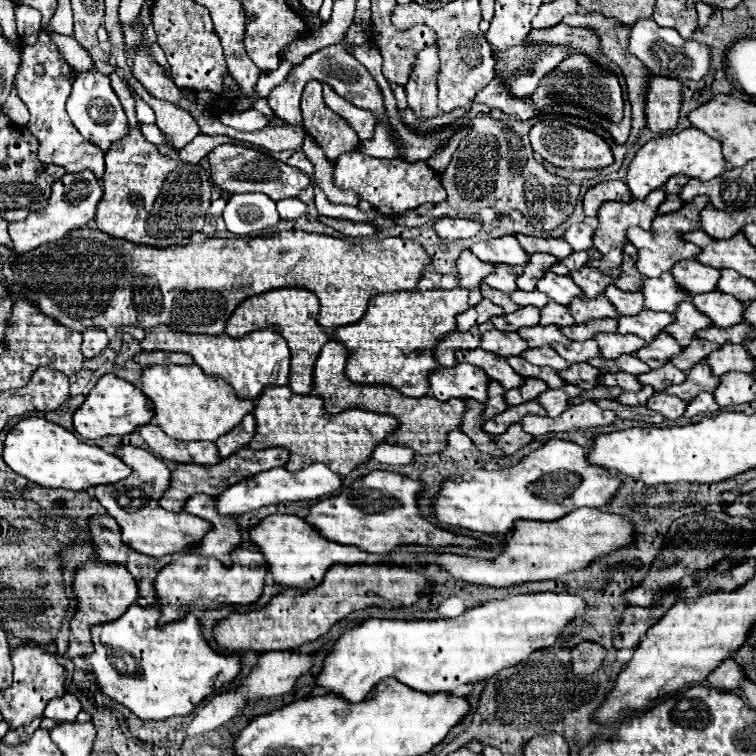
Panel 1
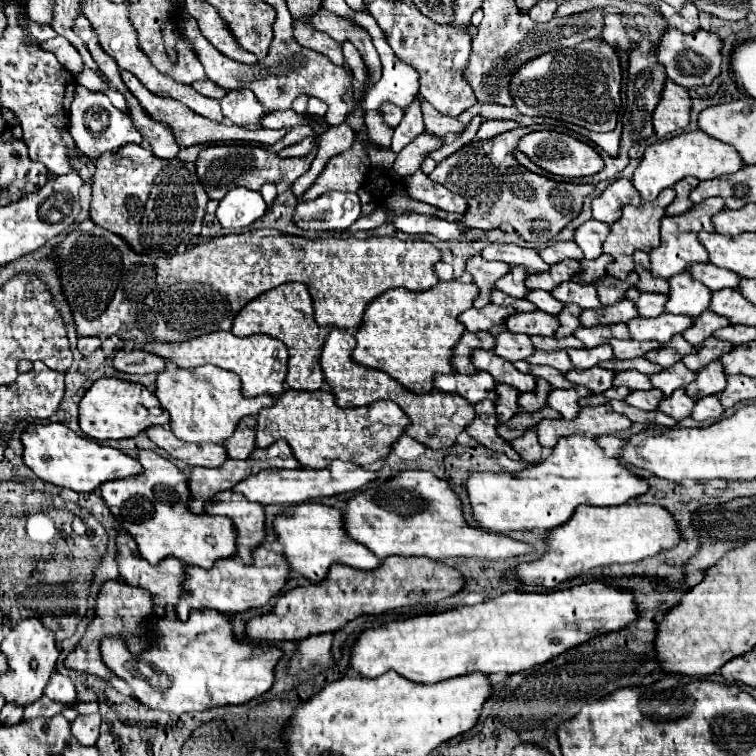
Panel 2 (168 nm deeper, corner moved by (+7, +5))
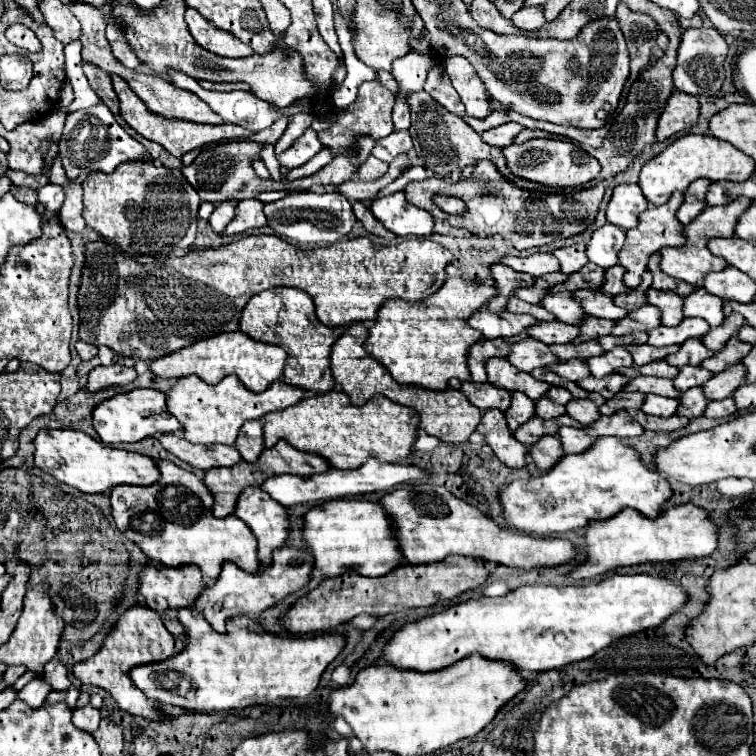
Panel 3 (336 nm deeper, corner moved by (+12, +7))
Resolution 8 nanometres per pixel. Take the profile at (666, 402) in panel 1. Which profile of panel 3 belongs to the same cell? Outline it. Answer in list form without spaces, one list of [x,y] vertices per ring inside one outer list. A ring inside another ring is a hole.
[[[692,387],[688,391],[684,391],[680,395],[680,405],[676,409],[678,415],[684,415],[684,417],[700,417],[702,415],[702,409],[708,405],[708,399],[704,397],[702,389],[698,387]]]

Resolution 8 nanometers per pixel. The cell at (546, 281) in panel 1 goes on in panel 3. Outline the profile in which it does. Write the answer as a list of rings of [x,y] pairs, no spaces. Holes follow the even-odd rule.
[[[578,289],[572,293],[572,299],[576,299],[588,315],[594,315],[600,319],[612,319],[612,321],[626,317],[626,311],[616,307],[608,293],[594,291],[594,289]]]

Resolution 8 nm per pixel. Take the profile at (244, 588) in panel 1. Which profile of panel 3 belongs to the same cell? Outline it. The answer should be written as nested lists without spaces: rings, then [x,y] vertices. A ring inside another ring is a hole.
[[[288,546],[274,550],[272,565],[258,573],[248,573],[244,569],[238,569],[238,565],[226,561],[222,565],[218,579],[212,581],[208,587],[204,587],[192,611],[202,613],[214,631],[224,633],[224,623],[228,617],[260,615],[264,609],[272,607],[286,595],[304,587],[310,579],[310,571],[312,571],[312,555],[306,549],[294,549]]]

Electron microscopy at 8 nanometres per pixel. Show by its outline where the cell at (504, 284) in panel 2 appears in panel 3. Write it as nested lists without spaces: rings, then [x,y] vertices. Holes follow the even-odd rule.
[[[550,273],[546,277],[540,277],[540,279],[534,279],[534,285],[528,285],[528,287],[518,287],[514,291],[514,295],[526,303],[540,303],[540,299],[546,295],[546,289],[564,281],[566,275],[564,273]]]

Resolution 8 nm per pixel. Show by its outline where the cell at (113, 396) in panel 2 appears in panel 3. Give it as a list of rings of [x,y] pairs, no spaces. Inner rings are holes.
[[[132,389],[128,393],[118,393],[110,399],[100,401],[92,411],[92,425],[98,437],[108,445],[120,441],[134,443],[156,433],[180,431],[180,423],[166,409],[166,395],[156,389]]]

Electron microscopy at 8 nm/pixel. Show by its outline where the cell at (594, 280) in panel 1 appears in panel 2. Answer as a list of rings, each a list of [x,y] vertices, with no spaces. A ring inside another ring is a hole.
[[[631,273],[627,281],[619,281],[619,279],[607,275],[595,287],[599,293],[599,301],[603,305],[613,305],[613,303],[619,303],[621,299],[625,299],[625,291],[635,285],[637,285],[637,273]]]

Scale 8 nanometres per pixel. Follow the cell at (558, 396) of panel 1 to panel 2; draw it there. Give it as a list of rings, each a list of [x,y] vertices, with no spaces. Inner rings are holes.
[[[553,389],[549,393],[549,405],[559,411],[567,421],[573,421],[577,419],[577,415],[581,413],[581,407],[579,407],[579,395],[575,389],[569,389],[569,391],[563,391],[563,389]]]

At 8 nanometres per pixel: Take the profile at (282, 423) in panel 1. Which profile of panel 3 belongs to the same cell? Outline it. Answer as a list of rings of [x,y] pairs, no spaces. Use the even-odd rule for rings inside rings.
[[[332,389],[328,393],[304,397],[288,409],[266,413],[262,423],[264,447],[272,447],[276,441],[284,439],[298,451],[324,457],[336,469],[356,469],[368,457],[388,463],[404,463],[416,439],[418,413],[410,407],[390,401],[384,395],[372,397],[362,407],[354,407],[346,393]]]

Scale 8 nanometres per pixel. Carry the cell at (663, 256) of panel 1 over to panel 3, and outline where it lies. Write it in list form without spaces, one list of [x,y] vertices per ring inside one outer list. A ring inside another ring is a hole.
[[[738,197],[736,201],[730,201],[728,205],[716,205],[716,207],[706,207],[698,217],[696,221],[684,225],[684,237],[686,237],[686,245],[682,247],[662,247],[658,253],[660,253],[660,269],[670,275],[670,277],[676,277],[676,279],[682,279],[690,285],[698,283],[704,273],[710,273],[710,271],[720,271],[724,269],[728,263],[720,257],[714,257],[708,249],[706,249],[706,241],[710,237],[732,237],[732,229],[736,225],[736,217],[740,217],[742,209],[748,207],[752,201],[748,197]]]

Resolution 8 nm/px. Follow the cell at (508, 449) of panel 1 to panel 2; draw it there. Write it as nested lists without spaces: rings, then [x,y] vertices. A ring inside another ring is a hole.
[[[533,429],[525,431],[523,437],[511,441],[511,445],[513,445],[513,449],[521,455],[521,459],[525,459],[525,461],[529,461],[529,463],[539,463],[541,457],[543,457],[543,447],[539,445],[539,441],[537,441],[537,431],[533,431]]]

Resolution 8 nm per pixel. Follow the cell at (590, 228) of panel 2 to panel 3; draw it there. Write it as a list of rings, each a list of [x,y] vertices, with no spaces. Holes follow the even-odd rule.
[[[602,225],[600,229],[596,229],[586,245],[586,257],[588,261],[600,265],[600,267],[612,267],[618,263],[616,253],[620,251],[624,243],[624,231],[618,229],[616,225]]]

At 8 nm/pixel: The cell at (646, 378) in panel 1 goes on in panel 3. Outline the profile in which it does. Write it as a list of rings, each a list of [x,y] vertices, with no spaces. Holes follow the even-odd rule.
[[[684,365],[680,367],[678,375],[672,379],[674,387],[684,393],[686,389],[690,387],[700,387],[704,381],[708,381],[708,377],[712,377],[714,373],[708,373],[706,369],[700,369],[700,367],[692,367],[692,365]]]

